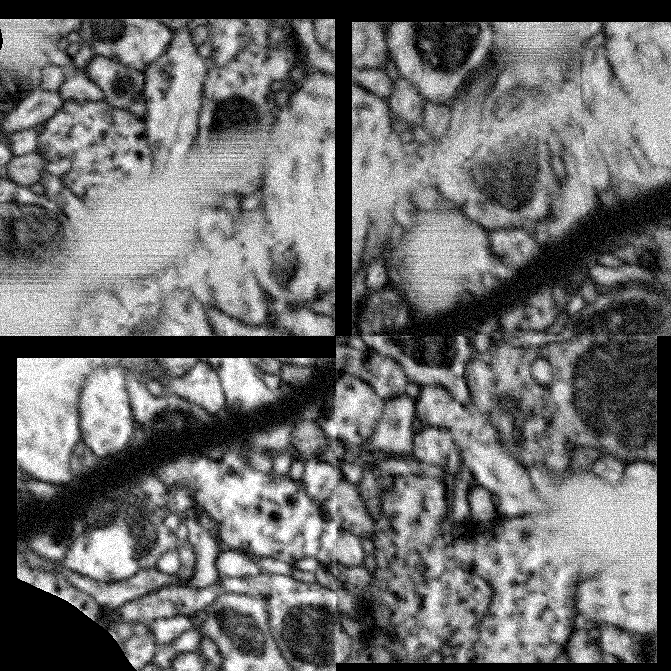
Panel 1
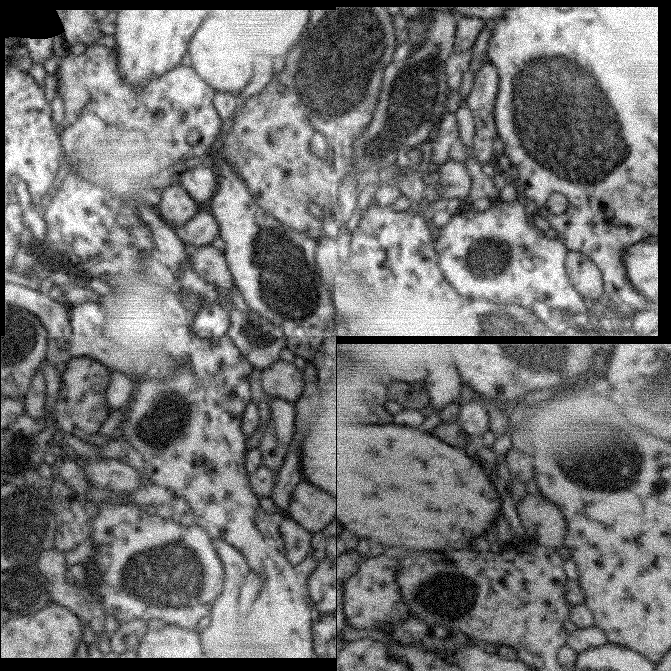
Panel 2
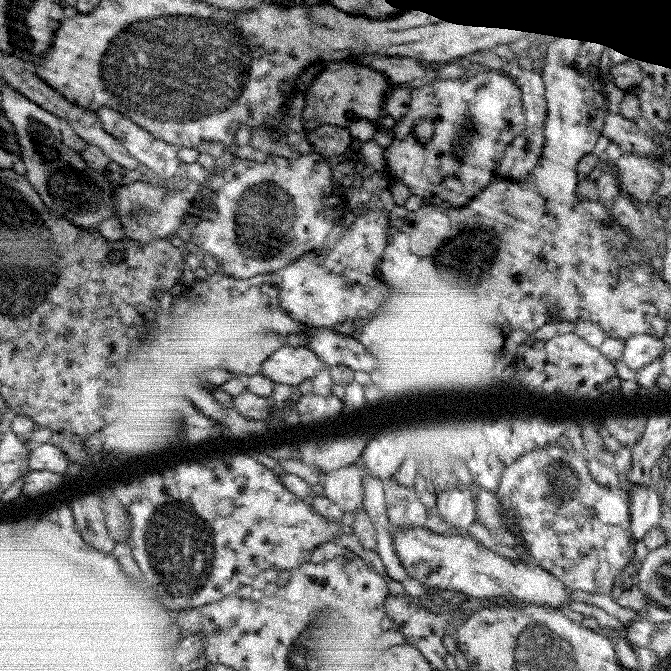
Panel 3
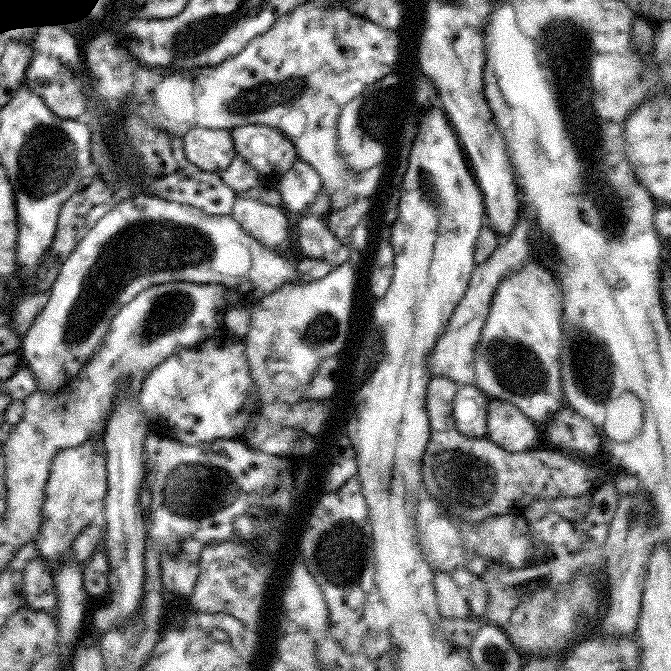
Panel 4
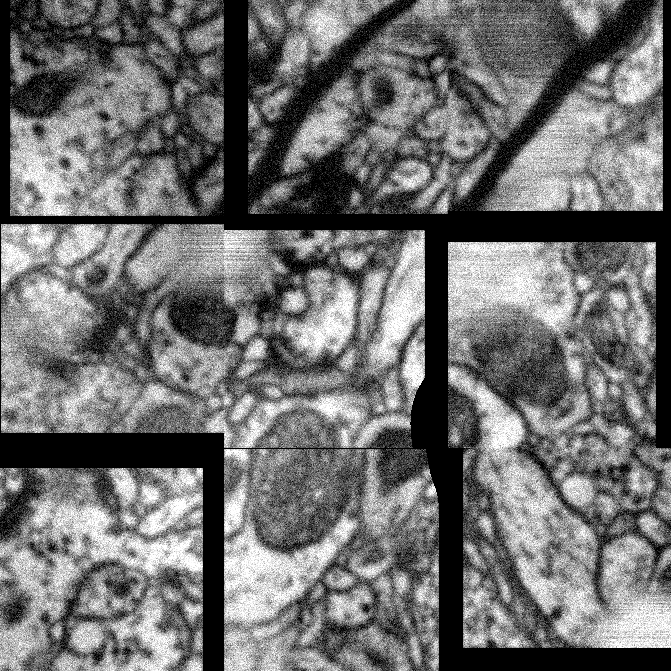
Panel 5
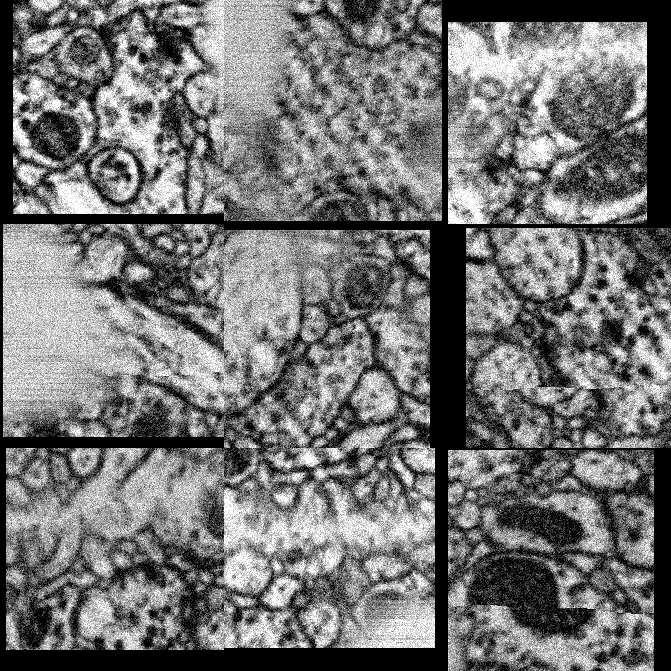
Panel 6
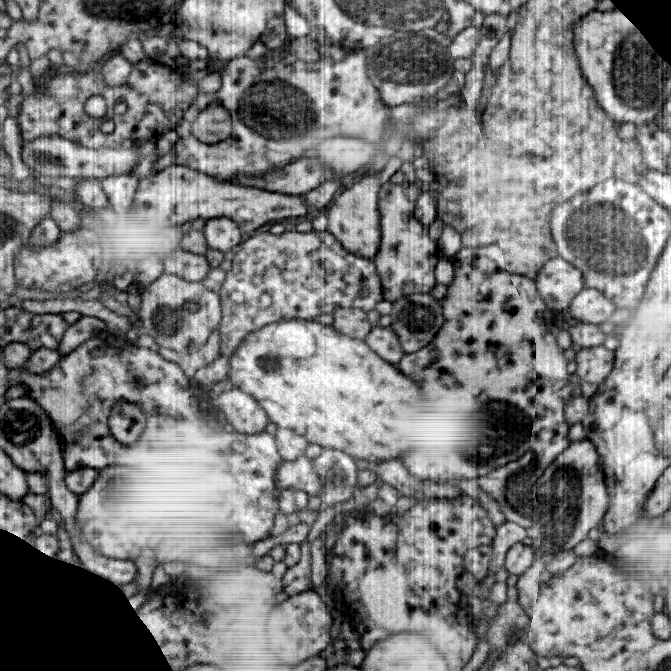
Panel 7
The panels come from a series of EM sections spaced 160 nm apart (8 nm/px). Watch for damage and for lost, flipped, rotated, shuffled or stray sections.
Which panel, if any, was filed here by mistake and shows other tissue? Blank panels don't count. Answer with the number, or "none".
4

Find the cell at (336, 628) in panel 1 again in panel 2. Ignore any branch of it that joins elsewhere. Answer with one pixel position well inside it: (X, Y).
(68, 338)

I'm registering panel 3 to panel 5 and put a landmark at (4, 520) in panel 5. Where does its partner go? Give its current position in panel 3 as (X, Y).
(532, 312)

